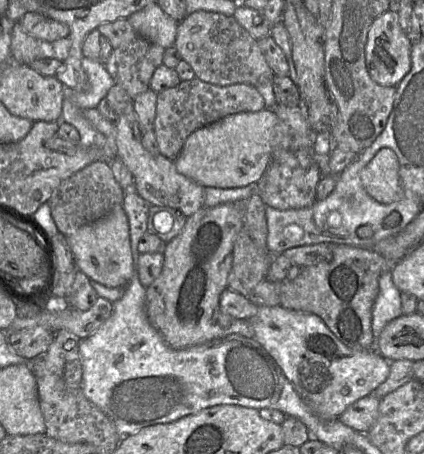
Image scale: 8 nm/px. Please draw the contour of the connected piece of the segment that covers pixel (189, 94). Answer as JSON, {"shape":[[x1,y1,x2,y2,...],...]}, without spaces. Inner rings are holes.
{"shape":[[194,78,156,95,156,117,153,131,159,152,174,161,186,139,194,131,239,112,257,112,265,108,265,101,257,87,238,83,220,86]]}

